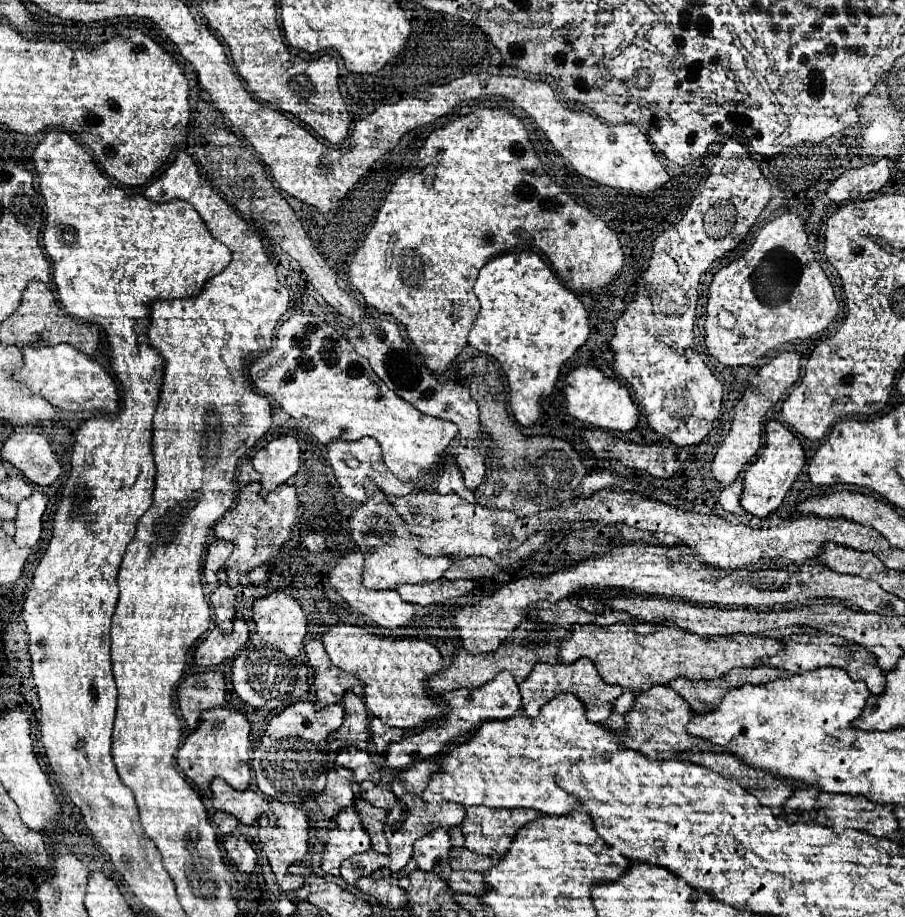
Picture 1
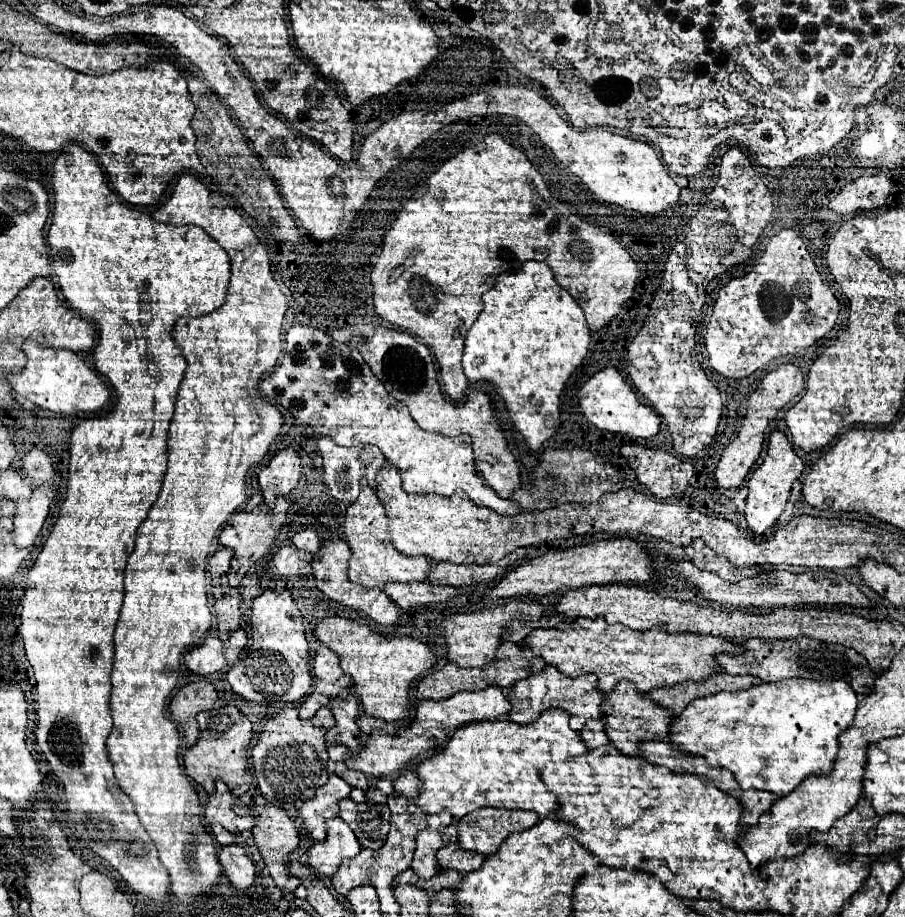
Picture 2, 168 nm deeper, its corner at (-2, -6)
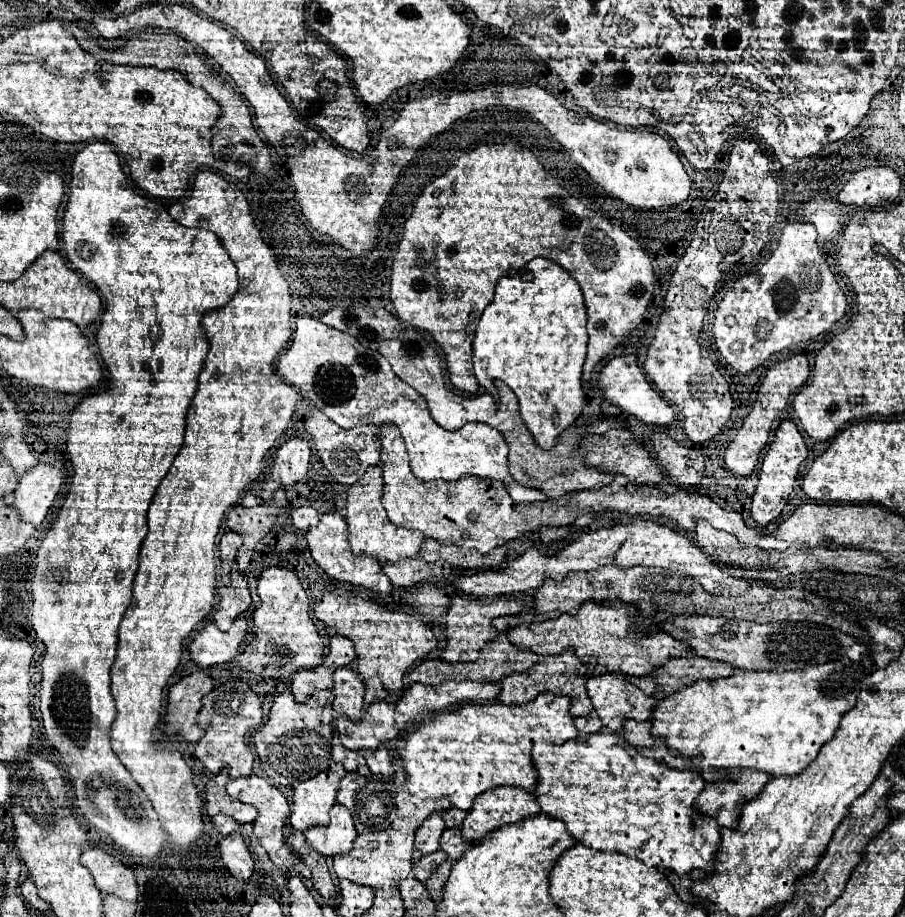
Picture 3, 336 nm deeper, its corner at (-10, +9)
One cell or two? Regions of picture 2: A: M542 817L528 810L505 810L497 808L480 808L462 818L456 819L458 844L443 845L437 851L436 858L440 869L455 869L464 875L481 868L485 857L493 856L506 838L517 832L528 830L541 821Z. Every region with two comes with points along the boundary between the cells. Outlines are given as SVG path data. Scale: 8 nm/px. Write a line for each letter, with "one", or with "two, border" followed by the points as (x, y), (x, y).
A: two, border (457, 845), (468, 851), (481, 854), (484, 857)

